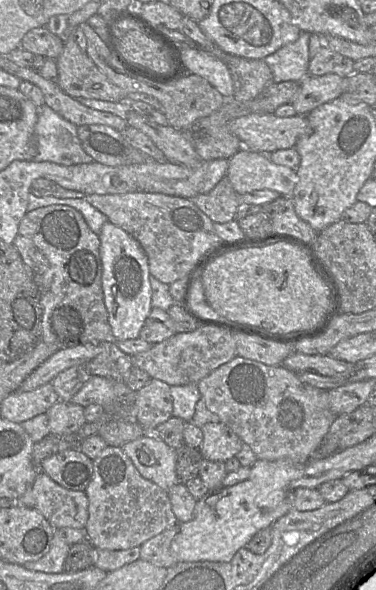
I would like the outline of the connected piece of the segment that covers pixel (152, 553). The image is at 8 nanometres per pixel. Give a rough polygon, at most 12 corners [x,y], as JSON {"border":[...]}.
{"border":[[179,524],[140,545],[140,559],[170,568],[171,542]]}

